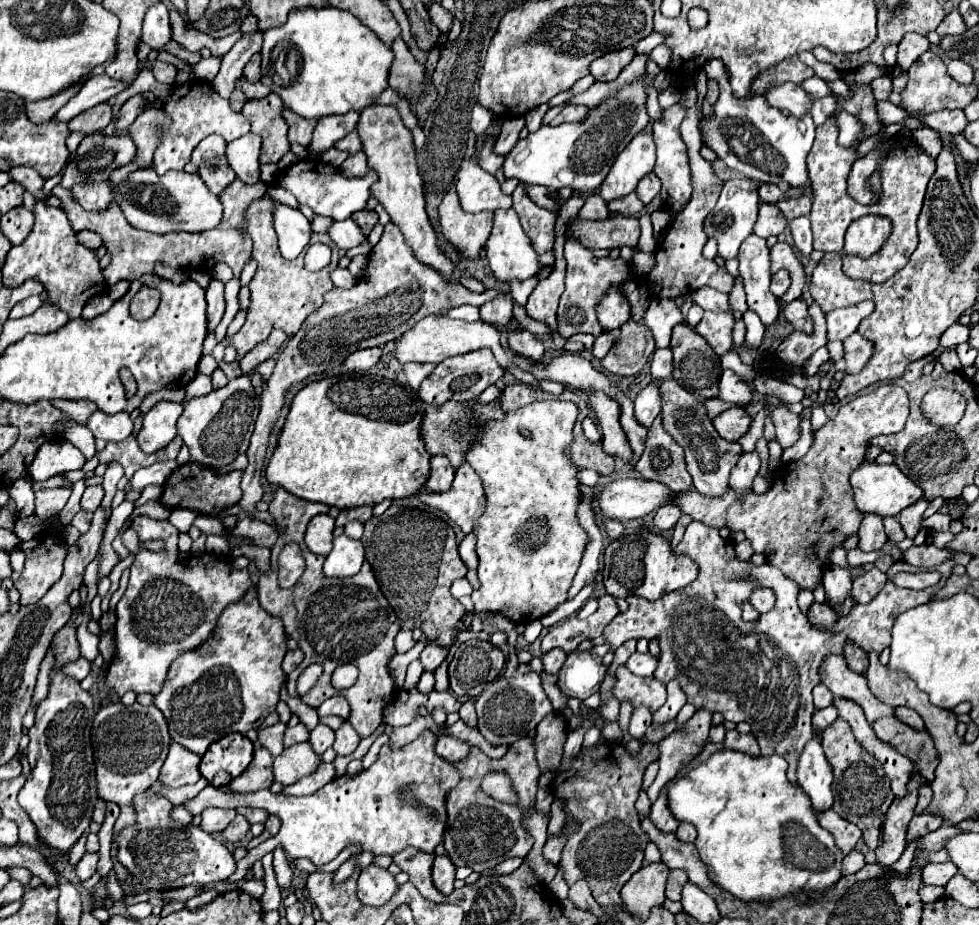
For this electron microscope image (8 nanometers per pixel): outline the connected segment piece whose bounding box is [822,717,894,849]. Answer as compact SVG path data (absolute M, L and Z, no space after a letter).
M840 717L832 725L826 727L824 737L822 737L822 747L824 747L828 763L834 769L834 783L832 783L834 807L832 809L840 817L856 823L862 829L862 837L866 841L866 845L870 849L876 849L884 813L888 811L890 803L894 801L894 793L890 791L888 779L884 777L880 763L860 747L860 743L854 739L848 723Z

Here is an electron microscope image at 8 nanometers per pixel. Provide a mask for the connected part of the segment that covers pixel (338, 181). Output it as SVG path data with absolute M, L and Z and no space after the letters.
M302 159L286 171L282 171L274 179L274 185L290 191L300 205L308 205L316 215L326 215L336 221L342 221L366 207L366 201L370 197L370 185L374 181L376 181L374 171L368 171L368 175L360 179L346 179L338 169L322 163L320 159Z

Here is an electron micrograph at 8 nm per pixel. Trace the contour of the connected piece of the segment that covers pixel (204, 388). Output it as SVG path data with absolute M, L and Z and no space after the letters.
M196 373L196 377L188 383L186 387L186 399L196 399L196 397L202 397L202 395L208 395L212 391L212 383L210 383L210 377L208 375L202 375L202 373Z

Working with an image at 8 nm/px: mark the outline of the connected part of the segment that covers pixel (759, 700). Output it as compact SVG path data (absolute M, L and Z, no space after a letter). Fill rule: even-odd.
M692 521L686 527L684 539L680 545L674 547L674 555L684 555L690 557L698 565L698 577L676 591L670 591L662 595L656 601L648 601L644 597L630 595L626 597L628 609L624 613L618 613L610 623L608 629L604 629L606 643L616 651L624 641L628 639L660 639L662 647L662 671L654 673L654 679L660 679L662 683L670 683L676 679L682 687L682 691L688 697L688 703L692 703L698 711L710 711L710 713L722 713L726 721L740 723L746 721L752 725L752 733L756 735L760 743L762 755L780 755L788 761L788 779L792 785L796 783L796 767L800 759L800 751L804 751L804 745L808 739L812 739L812 713L814 713L814 703L812 703L812 689L820 683L820 663L824 663L824 655L840 655L844 649L846 641L856 641L860 647L866 651L876 651L880 653L884 647L890 645L890 631L892 623L896 617L910 607L928 603L934 599L936 591L944 587L946 579L952 575L952 569L956 565L954 559L946 559L938 567L930 567L942 573L942 579L938 585L922 589L922 591L912 591L912 589L902 589L892 583L892 577L896 573L920 573L920 567L914 567L906 561L896 561L888 571L888 581L884 589L868 603L868 605L856 605L852 607L852 613L848 613L844 619L838 619L836 627L832 631L820 631L814 629L806 615L802 615L796 597L800 587L782 575L780 569L764 563L764 565L752 565L746 561L738 561L734 553L734 545L718 535L718 529L708 527L700 521ZM754 587L770 587L776 593L776 605L772 611L760 615L758 621L754 623L744 623L742 621L742 605L748 601L750 593Z

